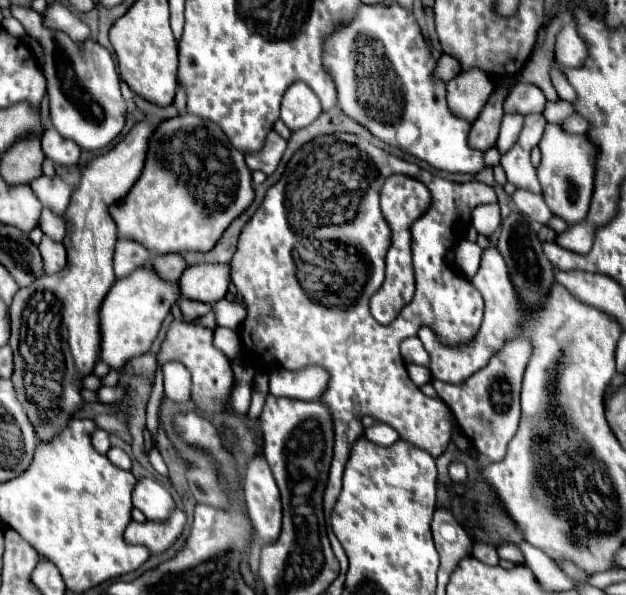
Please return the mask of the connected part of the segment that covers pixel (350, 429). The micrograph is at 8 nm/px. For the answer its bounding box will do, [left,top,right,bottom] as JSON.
[231,133,497,523]

